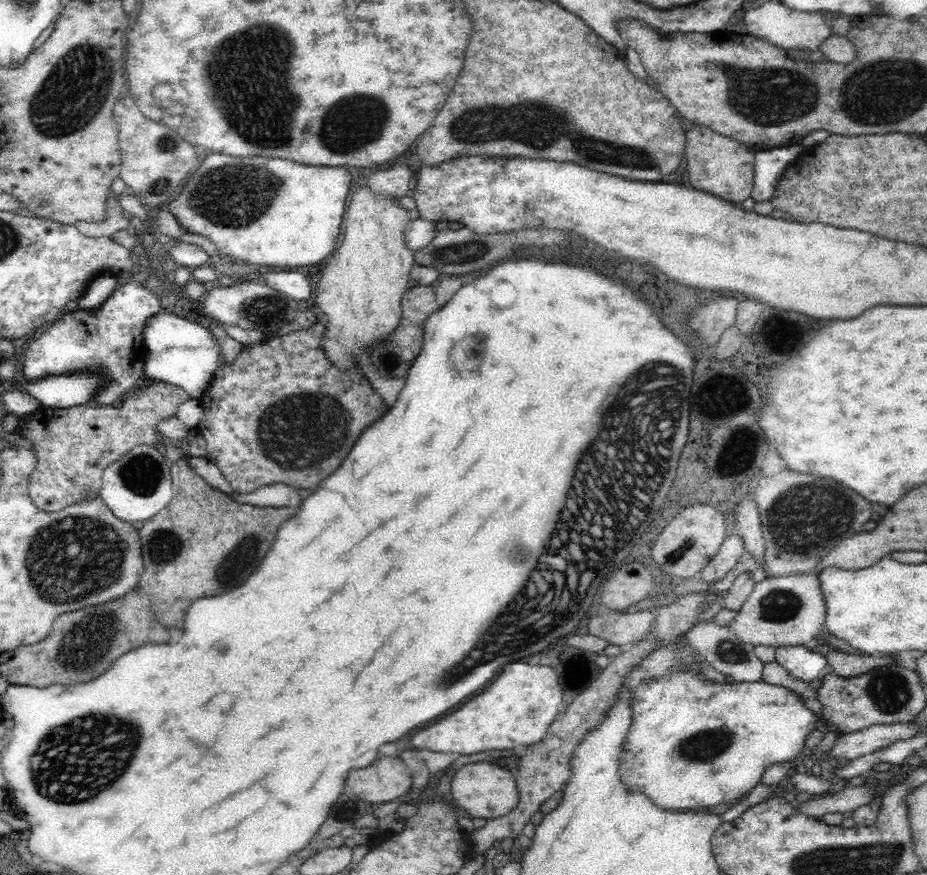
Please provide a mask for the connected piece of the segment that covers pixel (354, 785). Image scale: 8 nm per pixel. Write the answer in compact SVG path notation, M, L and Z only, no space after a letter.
M378 755L370 765L349 770L345 786L374 807L402 796L410 788L410 771L399 756Z

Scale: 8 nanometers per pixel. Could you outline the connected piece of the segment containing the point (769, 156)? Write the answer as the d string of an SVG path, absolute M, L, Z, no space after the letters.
M796 143L755 153L753 191L751 192L755 202L770 201L773 198L778 179L806 148L801 143Z

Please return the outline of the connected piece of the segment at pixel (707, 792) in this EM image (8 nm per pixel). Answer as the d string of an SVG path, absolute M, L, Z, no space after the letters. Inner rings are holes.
M686 667L642 683L633 691L632 698L632 726L621 744L618 759L626 792L640 792L660 808L681 812L734 802L740 796L748 795L772 764L790 762L802 752L806 738L816 730L820 719L806 707L804 698L784 686L773 686L763 680L733 684L704 683L699 675ZM696 732L698 746L692 744L696 740Z

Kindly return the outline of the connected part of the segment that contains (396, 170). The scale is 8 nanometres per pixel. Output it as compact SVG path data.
M394 165L391 169L368 172L365 184L371 191L400 199L409 190L408 182L415 176L415 169L405 165Z

